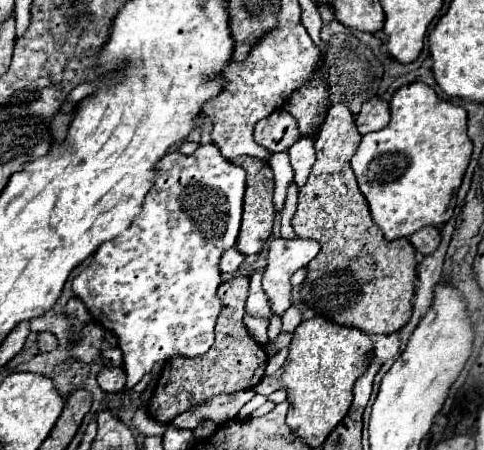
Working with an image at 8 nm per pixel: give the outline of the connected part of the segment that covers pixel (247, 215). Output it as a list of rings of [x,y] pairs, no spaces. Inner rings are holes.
[[[241,156],[241,158],[233,158],[233,164],[245,168],[247,172],[247,190],[245,190],[245,204],[243,204],[243,222],[241,222],[241,230],[239,230],[239,238],[237,238],[237,250],[245,256],[251,254],[259,254],[263,250],[265,240],[271,234],[273,228],[273,218],[275,218],[275,206],[273,206],[273,172],[271,166],[267,162],[261,162],[253,156]]]

